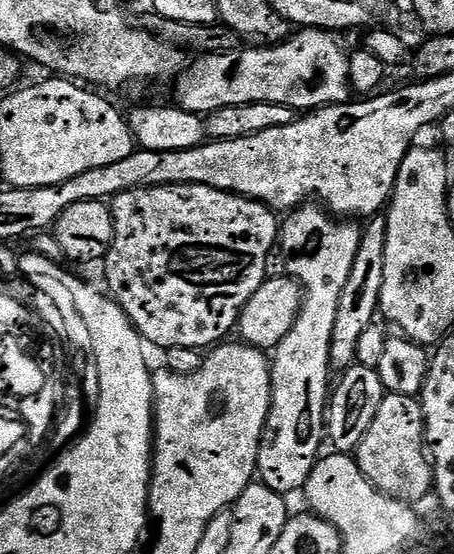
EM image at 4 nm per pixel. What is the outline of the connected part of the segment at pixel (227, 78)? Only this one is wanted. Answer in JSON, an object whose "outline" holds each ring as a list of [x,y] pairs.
{"outline":[[[305,30],[293,33],[276,43],[275,46],[252,46],[231,50],[225,54],[206,54],[197,57],[196,63],[189,65],[184,73],[175,79],[175,105],[191,114],[207,116],[222,108],[242,104],[278,104],[289,106],[293,112],[311,112],[322,106],[335,106],[349,101],[350,83],[348,81],[348,59],[345,47],[327,30]]]}

